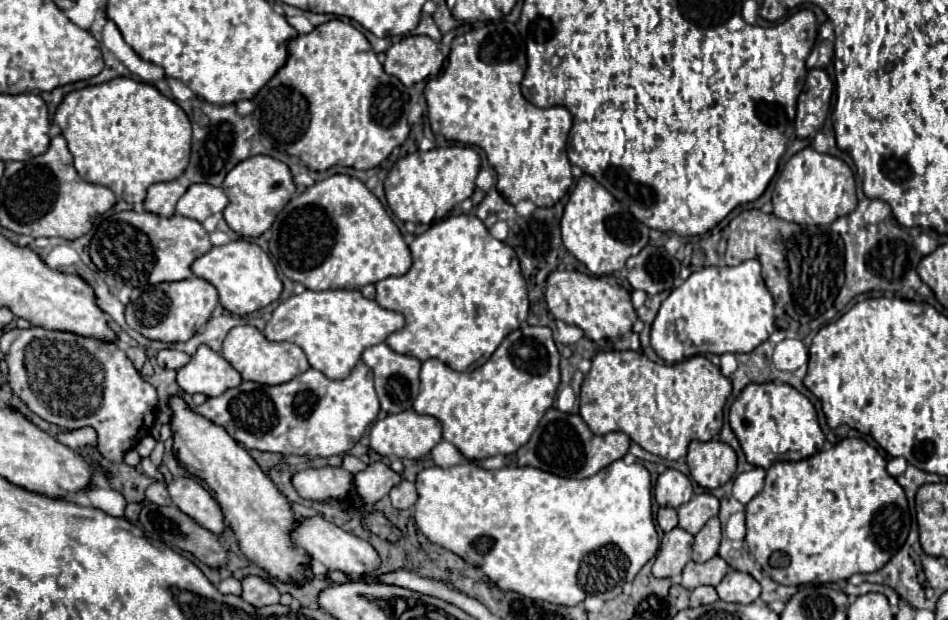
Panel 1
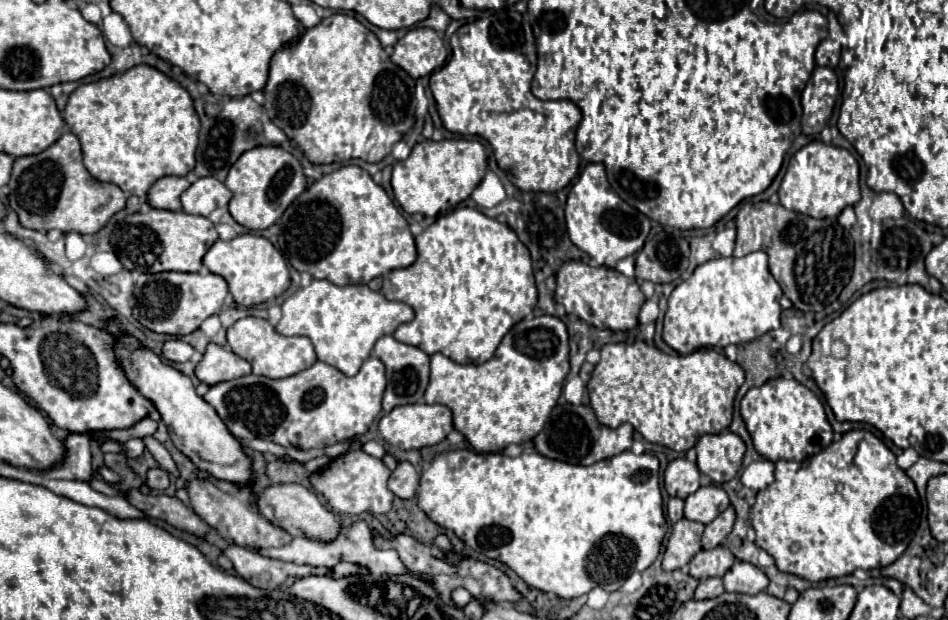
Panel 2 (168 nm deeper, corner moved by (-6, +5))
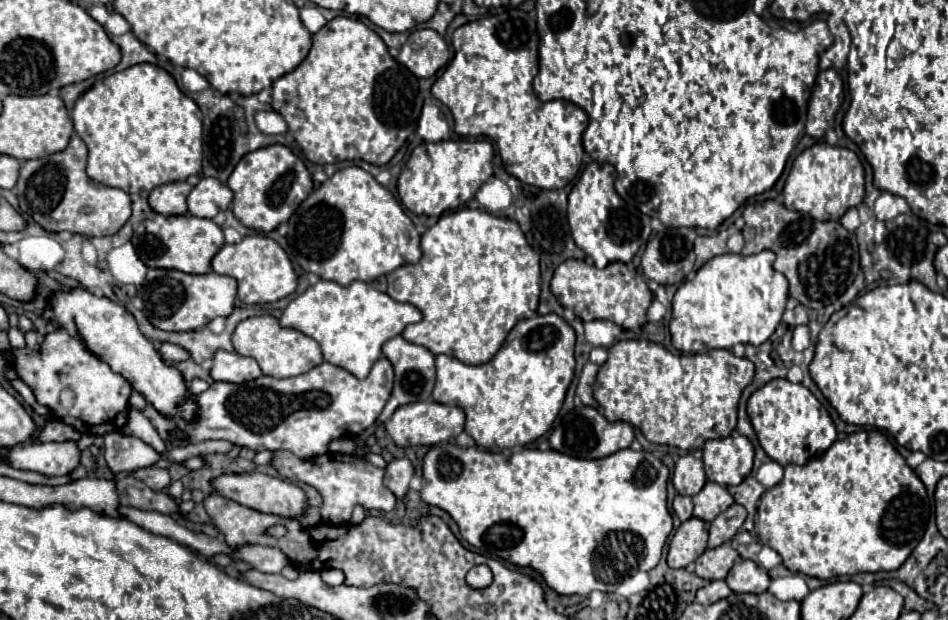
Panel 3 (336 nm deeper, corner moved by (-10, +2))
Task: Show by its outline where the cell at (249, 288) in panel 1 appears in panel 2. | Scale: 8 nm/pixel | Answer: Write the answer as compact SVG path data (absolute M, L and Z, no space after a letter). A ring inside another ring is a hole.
M242 234L228 242L216 240L204 256L204 266L228 282L228 290L238 306L256 306L266 300L274 300L290 286L290 272L284 256L272 246L270 240L256 234Z

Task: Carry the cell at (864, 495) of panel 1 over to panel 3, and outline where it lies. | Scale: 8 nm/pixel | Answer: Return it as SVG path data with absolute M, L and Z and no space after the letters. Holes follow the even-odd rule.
M856 431L856 433L848 435L846 439L838 439L836 443L832 443L832 447L824 455L810 459L806 465L786 465L784 467L782 481L776 487L766 489L764 495L760 497L756 533L758 533L762 545L768 545L780 553L786 569L790 569L794 573L818 577L818 579L834 579L834 577L846 577L846 575L856 575L856 573L866 573L866 571L868 573L896 571L908 559L908 555L918 545L918 541L922 539L928 515L930 515L930 505L928 505L928 495L926 495L924 483L920 481L916 471L906 465L906 459L894 449L894 445L886 439L886 435L882 435L880 431Z

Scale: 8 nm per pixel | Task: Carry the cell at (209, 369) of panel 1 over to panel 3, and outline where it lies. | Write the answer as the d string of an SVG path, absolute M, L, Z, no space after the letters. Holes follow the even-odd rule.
M218 351L214 355L214 367L210 371L214 381L226 381L226 383L244 383L258 379L262 375L260 365L252 357L242 357L236 351Z

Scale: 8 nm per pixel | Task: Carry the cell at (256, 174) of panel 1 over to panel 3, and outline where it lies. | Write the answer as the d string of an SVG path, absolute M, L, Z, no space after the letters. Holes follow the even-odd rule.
M268 145L240 159L228 179L228 187L234 191L232 213L240 219L240 223L250 229L270 233L292 217L314 185L304 161L298 159L286 145Z

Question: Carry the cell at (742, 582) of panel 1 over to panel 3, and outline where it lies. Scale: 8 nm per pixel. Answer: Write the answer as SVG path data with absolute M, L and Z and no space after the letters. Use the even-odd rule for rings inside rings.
M742 559L730 569L726 583L734 593L764 593L770 585L770 577L768 571L758 567L754 561Z

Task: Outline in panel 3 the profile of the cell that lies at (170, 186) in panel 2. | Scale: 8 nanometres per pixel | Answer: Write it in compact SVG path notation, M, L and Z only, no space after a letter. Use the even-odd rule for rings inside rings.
M186 181L166 183L152 189L148 201L150 201L150 207L160 215L184 215L188 213L186 197L190 191L192 191L192 185Z

